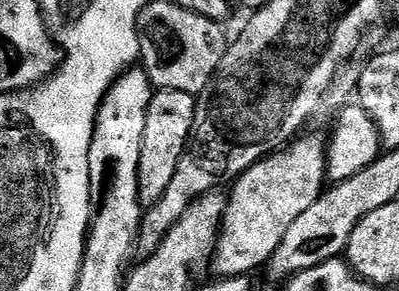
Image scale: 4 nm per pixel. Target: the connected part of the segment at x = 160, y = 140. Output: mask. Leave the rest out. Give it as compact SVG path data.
M160 90L153 95L146 114L146 130L142 134L142 154L138 166L140 203L151 206L166 194L174 170L178 170L178 158L182 158L188 135L194 122L196 97L178 90Z

